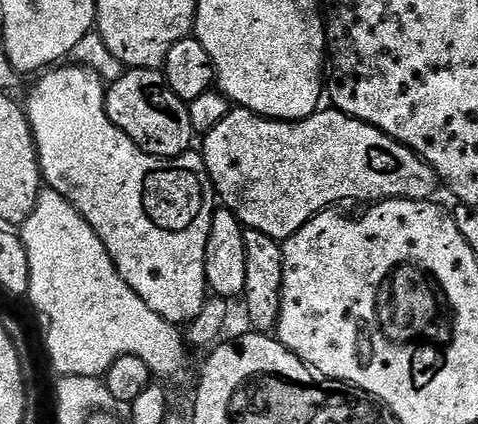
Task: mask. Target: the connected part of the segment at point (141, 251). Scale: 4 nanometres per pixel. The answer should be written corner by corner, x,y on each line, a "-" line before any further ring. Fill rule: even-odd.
56,67
51,71
45,72
39,78
41,81
29,91
28,105
26,101
28,122
32,128
32,137
36,140
36,153
40,157
40,176
43,184
47,188
53,189
58,195
62,195
82,215
82,219
86,219
86,223
90,223
90,227
98,235
98,239
102,239
102,243
106,247
106,251
110,255
118,275
122,275
125,283
140,296
142,303
146,303
146,307
150,307
150,311
154,311
161,319
170,322
172,325
177,327
187,326
189,321
193,321
196,318
198,311
202,311
206,300
206,290
208,289
206,267
204,266
206,239
210,239
212,215
218,208
216,191
212,187
211,179
208,178
203,156
199,152
189,151
181,155
181,157
165,159
152,157
149,153
143,153
122,130
114,127
114,123
109,119
106,112
106,103
104,102
105,82
101,81
96,73
92,73
88,69
79,67
60,68
64,67

